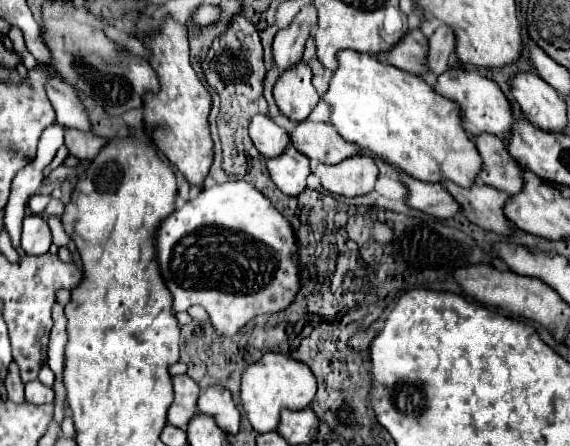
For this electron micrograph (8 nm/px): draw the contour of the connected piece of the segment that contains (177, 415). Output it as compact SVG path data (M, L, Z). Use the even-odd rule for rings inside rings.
M189 375L173 377L175 387L175 401L167 413L171 425L185 429L191 417L197 413L197 399L199 399L199 385Z

